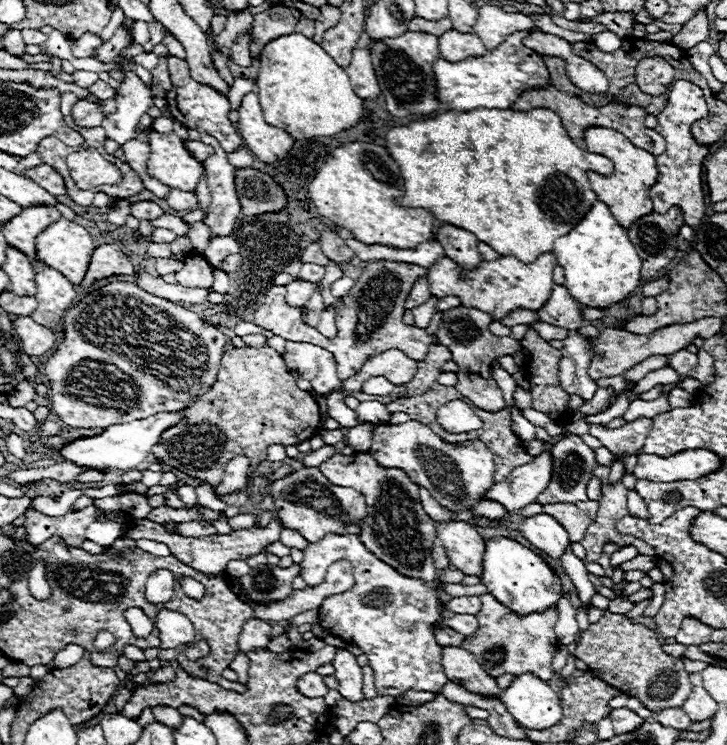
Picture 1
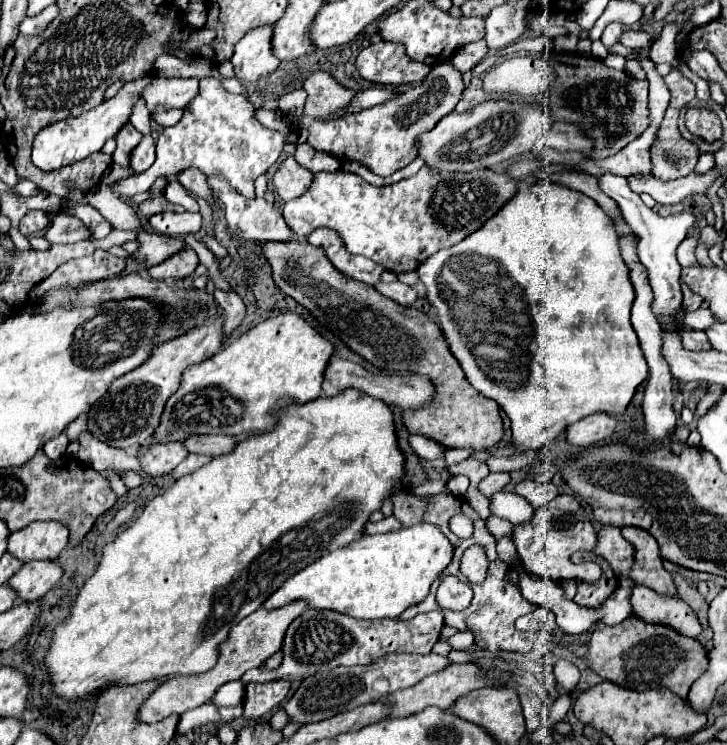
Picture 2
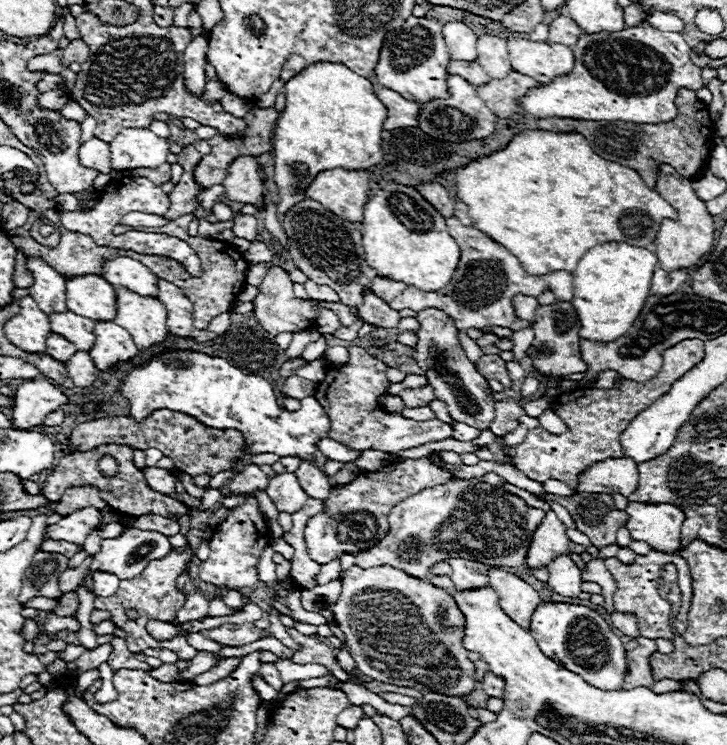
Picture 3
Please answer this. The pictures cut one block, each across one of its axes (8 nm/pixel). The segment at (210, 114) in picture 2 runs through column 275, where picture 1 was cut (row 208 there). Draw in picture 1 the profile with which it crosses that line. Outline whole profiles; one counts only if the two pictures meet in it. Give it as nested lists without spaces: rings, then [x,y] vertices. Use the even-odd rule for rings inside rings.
[[[142,200],[142,202],[132,202],[132,208],[130,208],[132,216],[138,218],[138,220],[156,220],[164,214],[164,210],[152,202],[152,200]]]

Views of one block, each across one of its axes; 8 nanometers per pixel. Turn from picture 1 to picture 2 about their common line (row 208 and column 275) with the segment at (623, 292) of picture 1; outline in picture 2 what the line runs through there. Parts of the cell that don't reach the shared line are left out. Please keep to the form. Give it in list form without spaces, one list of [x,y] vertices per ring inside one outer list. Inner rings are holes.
[[[420,522],[400,532],[360,536],[348,548],[334,550],[324,558],[296,572],[280,590],[272,592],[262,608],[276,610],[290,602],[304,600],[316,610],[336,610],[360,620],[396,618],[408,606],[426,598],[430,584],[452,560],[452,544],[428,522]]]

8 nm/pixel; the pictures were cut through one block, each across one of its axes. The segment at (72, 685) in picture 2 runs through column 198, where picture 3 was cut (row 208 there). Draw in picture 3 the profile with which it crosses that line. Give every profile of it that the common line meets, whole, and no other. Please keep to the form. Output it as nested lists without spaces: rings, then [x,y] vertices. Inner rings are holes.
[[[524,130],[516,134],[502,150],[456,170],[456,198],[466,202],[472,226],[512,252],[532,276],[556,270],[572,272],[582,254],[602,242],[630,242],[648,248],[656,238],[658,224],[664,218],[676,218],[676,210],[648,188],[636,170],[600,158],[578,132]]]

